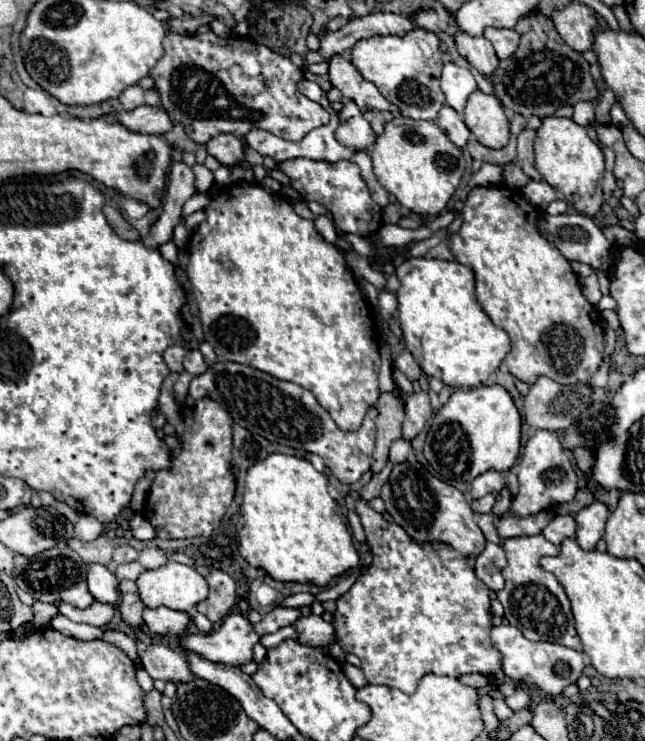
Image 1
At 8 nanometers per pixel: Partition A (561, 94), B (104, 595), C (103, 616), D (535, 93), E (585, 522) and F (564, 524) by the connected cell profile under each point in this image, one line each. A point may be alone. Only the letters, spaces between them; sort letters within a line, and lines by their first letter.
A D
B
C
E
F

